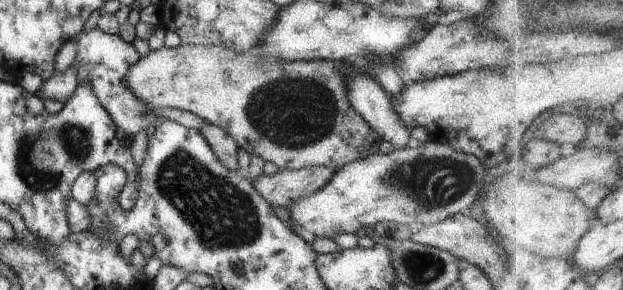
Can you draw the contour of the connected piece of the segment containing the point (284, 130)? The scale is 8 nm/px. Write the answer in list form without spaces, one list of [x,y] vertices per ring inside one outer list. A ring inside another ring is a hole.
[[[180,45],[175,49],[162,47],[157,51],[150,51],[147,55],[140,57],[132,66],[129,66],[125,76],[125,83],[129,89],[140,99],[149,110],[152,109],[178,109],[190,111],[201,116],[206,122],[223,128],[232,138],[236,139],[239,148],[243,148],[249,154],[256,154],[263,158],[265,162],[273,162],[279,170],[284,169],[301,169],[316,165],[332,167],[339,171],[348,163],[366,158],[371,154],[379,152],[378,148],[383,138],[359,115],[348,100],[347,86],[345,85],[345,76],[343,70],[346,63],[358,65],[365,73],[371,74],[372,66],[362,57],[347,58],[345,61],[327,61],[314,59],[313,61],[270,61],[262,57],[255,48],[249,49],[248,52],[236,54],[232,49],[227,49],[222,45]]]

